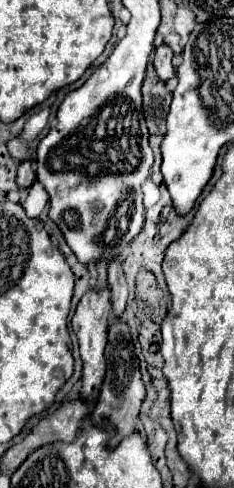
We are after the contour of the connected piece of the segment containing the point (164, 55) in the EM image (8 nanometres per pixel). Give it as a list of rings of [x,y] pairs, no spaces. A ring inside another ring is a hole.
[[[166,43],[158,45],[156,51],[154,51],[154,61],[152,63],[154,63],[154,69],[156,69],[156,73],[158,73],[158,77],[162,81],[168,81],[174,75],[172,57],[174,57],[174,53],[172,53],[172,49]]]

